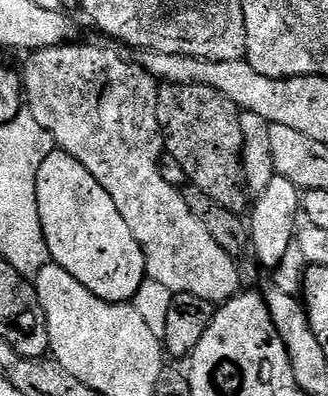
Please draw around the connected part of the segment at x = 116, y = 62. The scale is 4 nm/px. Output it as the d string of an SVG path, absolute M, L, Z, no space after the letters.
M77 44L55 45L28 54L29 62L23 68L23 97L27 111L35 115L39 127L53 136L54 146L79 159L79 163L99 179L99 187L111 195L115 207L119 207L119 215L123 215L127 227L131 227L131 235L135 235L143 251L148 280L163 283L163 287L174 294L195 295L214 303L231 300L243 289L238 262L223 251L223 247L211 239L207 227L191 215L191 207L187 207L182 190L168 184L160 175L165 139L161 136L157 106L159 82L136 60L128 61L120 48Z

